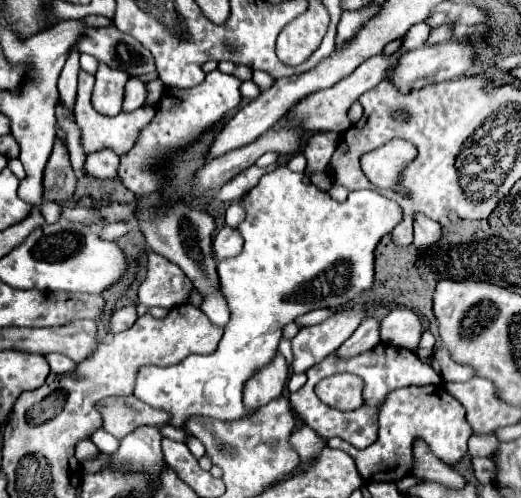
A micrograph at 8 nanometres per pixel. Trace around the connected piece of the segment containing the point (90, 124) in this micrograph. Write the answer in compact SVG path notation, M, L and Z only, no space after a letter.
M80 70L78 75L78 86L76 94L76 106L74 106L74 112L78 116L78 126L82 130L82 146L86 152L96 152L96 150L104 150L104 148L110 148L114 150L116 154L124 156L126 152L132 150L136 138L138 138L138 132L154 118L154 108L162 98L165 87L161 80L155 79L147 83L148 95L145 104L149 106L140 106L138 110L134 112L120 112L120 116L104 116L100 112L94 110L92 102L90 102L90 90L93 90L95 83L95 77L83 70Z

